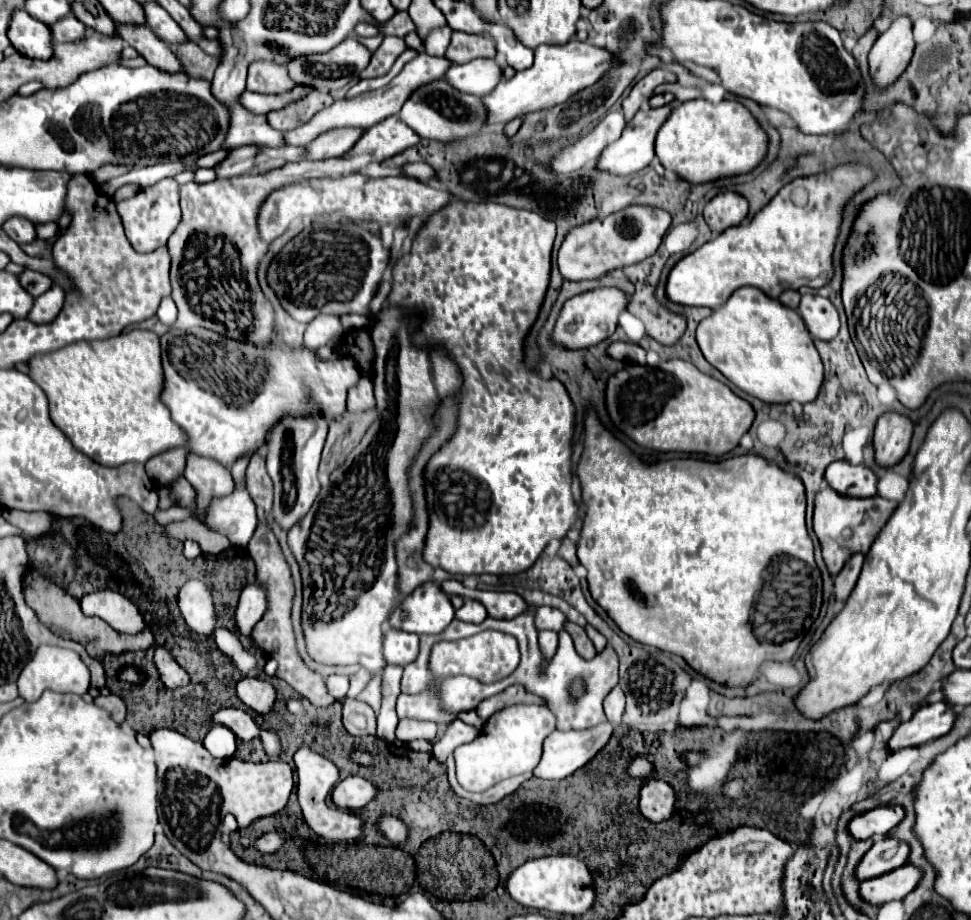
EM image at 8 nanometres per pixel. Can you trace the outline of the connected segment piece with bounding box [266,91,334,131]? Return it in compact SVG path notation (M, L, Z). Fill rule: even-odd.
M310 91L304 97L290 101L286 107L270 111L266 115L268 125L278 129L278 131L288 131L294 129L296 125L302 125L304 121L310 121L314 113L318 113L320 109L332 105L332 97L328 93L320 93L320 91Z

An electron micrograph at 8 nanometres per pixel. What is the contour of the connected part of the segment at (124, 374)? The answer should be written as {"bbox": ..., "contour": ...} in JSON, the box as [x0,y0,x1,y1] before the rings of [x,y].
{"bbox":[30,329,190,467],"contour":[[[134,329],[130,333],[112,337],[108,341],[80,341],[76,345],[66,345],[64,349],[60,349],[60,353],[52,353],[52,357],[36,357],[36,361],[30,361],[30,377],[44,389],[44,393],[48,395],[50,401],[50,417],[52,421],[62,429],[62,433],[70,439],[70,443],[84,455],[88,455],[92,461],[104,465],[104,467],[118,467],[124,463],[146,463],[148,459],[174,449],[174,447],[182,447],[186,449],[186,453],[190,453],[188,449],[188,435],[172,421],[168,407],[160,401],[162,389],[164,389],[164,369],[162,369],[162,355],[160,355],[160,337],[152,331],[144,331],[144,329]]]}

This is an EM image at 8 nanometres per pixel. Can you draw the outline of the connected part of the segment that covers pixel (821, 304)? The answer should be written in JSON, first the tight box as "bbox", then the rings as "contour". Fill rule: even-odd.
{"bbox":[796,295,840,341],"contour":[[[802,295],[796,311],[804,319],[814,339],[830,341],[838,335],[838,329],[840,329],[838,311],[830,303],[830,299],[820,297],[820,295]]]}

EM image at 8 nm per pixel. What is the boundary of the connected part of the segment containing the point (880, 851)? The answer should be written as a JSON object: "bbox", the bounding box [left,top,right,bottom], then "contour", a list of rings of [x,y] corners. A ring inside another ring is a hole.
{"bbox":[856,837,910,881],"contour":[[[882,837],[878,839],[872,849],[864,855],[860,865],[856,867],[856,875],[860,881],[872,879],[878,875],[884,875],[908,861],[910,855],[910,845],[902,839],[896,837]]]}

